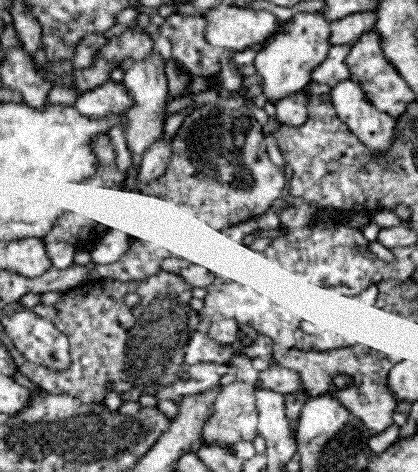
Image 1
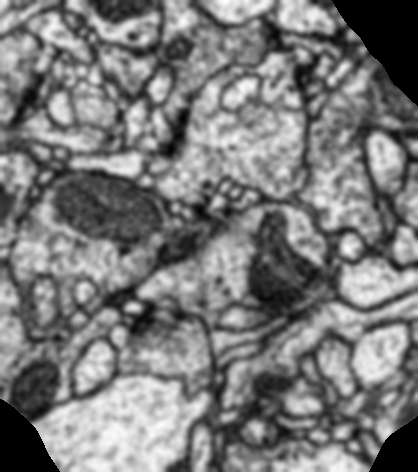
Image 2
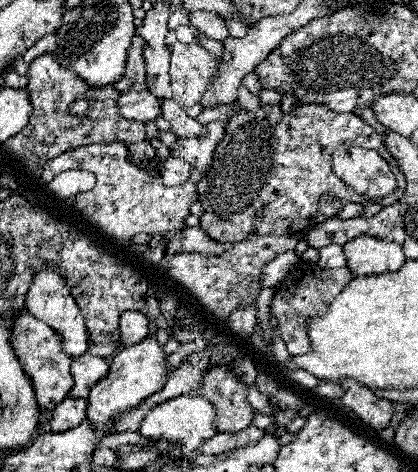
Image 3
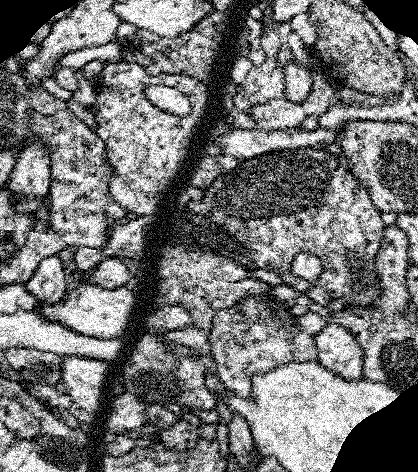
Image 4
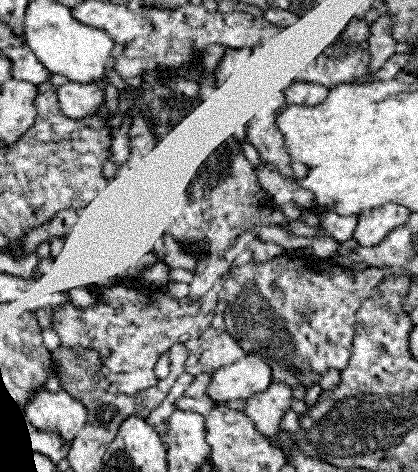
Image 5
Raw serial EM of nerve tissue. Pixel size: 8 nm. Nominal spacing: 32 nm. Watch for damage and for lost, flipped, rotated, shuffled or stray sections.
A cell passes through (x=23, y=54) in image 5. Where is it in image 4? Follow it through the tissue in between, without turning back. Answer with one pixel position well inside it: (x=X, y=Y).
(x=48, y=284)

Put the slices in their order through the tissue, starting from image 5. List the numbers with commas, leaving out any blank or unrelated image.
5, 1, 3, 2, 4

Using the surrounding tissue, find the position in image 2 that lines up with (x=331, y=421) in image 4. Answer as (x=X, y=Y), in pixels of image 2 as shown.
(x=108, y=437)

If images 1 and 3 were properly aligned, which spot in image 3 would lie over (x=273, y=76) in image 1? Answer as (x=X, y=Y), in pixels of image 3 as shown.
(x=145, y=368)

